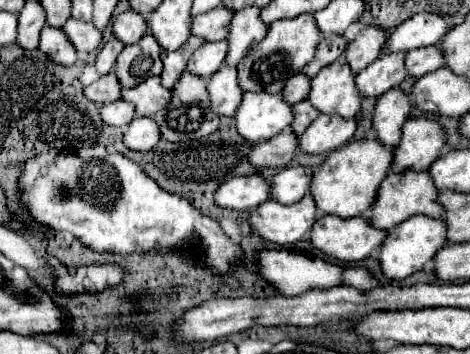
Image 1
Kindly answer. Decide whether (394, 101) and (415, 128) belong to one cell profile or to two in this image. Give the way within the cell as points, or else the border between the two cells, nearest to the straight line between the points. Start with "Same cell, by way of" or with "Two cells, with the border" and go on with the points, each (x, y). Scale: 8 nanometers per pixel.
Two cells, with the border (393, 148), (396, 148), (397, 144), (401, 141), (404, 123), (412, 117)

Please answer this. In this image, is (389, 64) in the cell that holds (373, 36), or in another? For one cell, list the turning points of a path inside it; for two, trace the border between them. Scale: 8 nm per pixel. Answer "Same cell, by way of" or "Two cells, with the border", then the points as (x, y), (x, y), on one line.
Two cells, with the border (356, 74), (374, 63), (385, 50)

